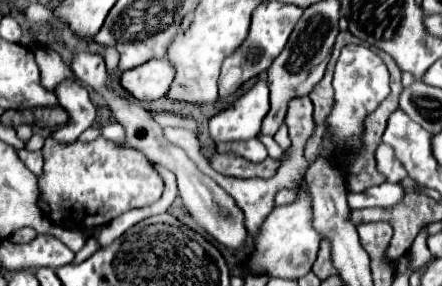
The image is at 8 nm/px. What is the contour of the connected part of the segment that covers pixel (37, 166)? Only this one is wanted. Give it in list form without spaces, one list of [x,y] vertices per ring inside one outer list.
[[[19,149],[17,155],[19,155],[19,159],[29,167],[29,171],[33,171],[35,175],[41,175],[41,171],[43,171],[43,155],[41,155],[41,151]]]

